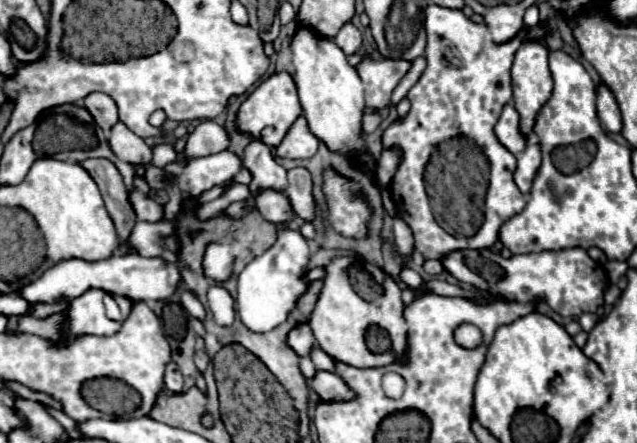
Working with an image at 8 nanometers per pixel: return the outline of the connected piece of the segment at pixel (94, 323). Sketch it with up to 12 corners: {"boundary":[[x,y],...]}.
{"boundary":[[102,289],[70,301],[68,343],[84,335],[114,335]]}

